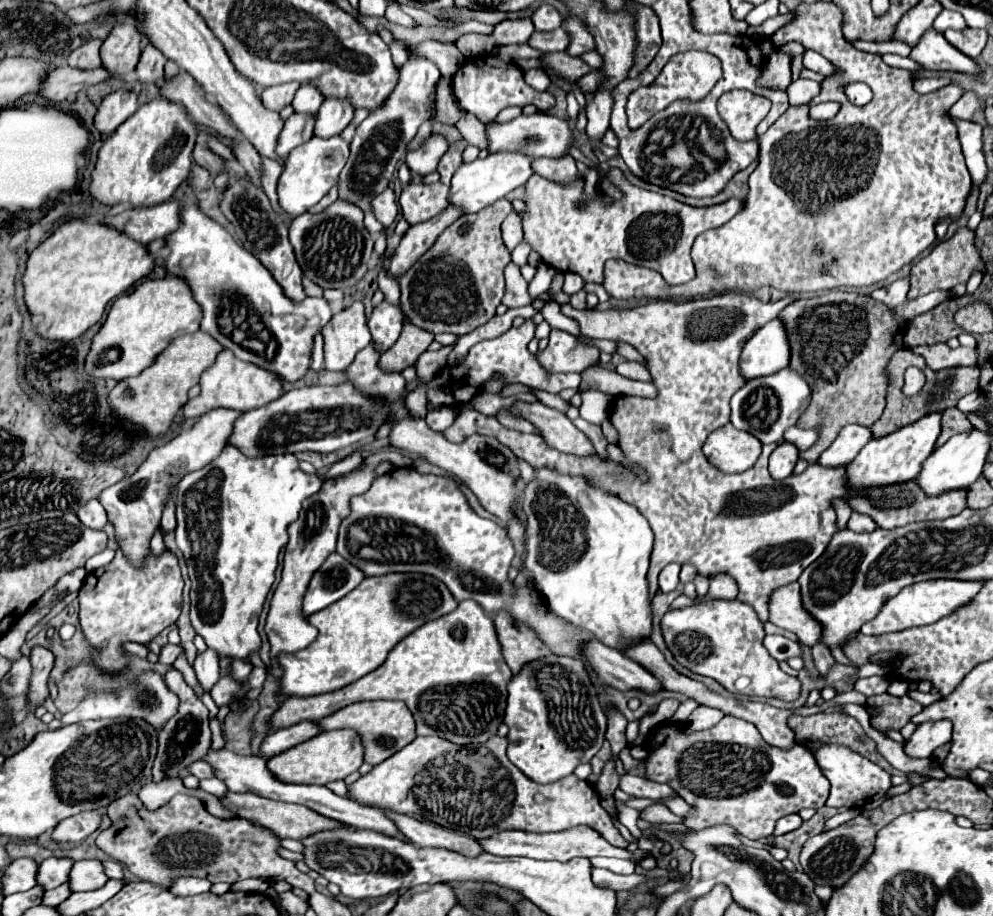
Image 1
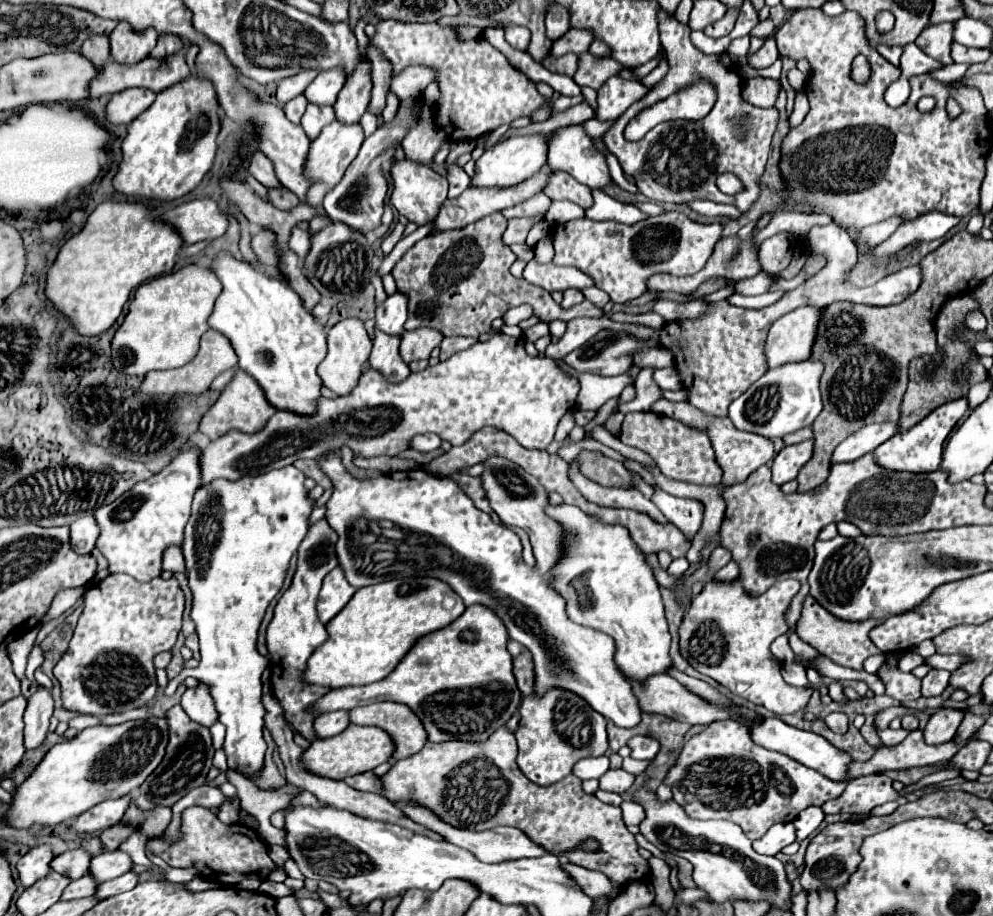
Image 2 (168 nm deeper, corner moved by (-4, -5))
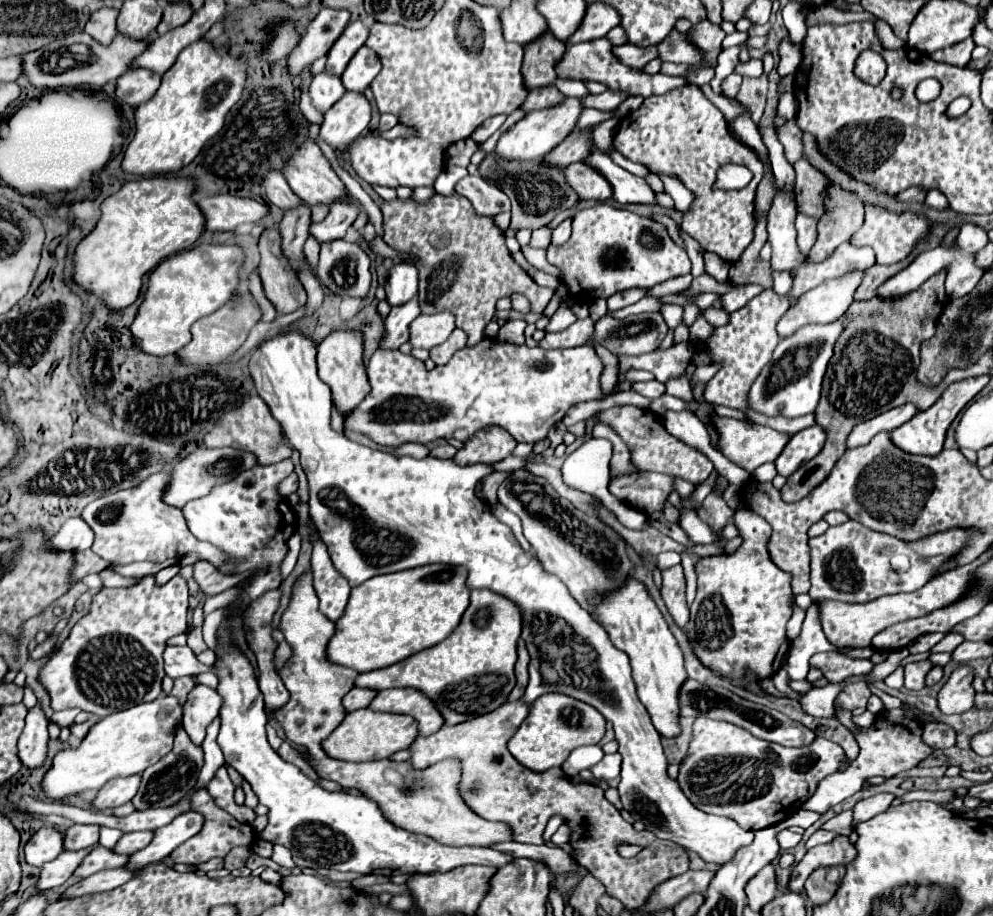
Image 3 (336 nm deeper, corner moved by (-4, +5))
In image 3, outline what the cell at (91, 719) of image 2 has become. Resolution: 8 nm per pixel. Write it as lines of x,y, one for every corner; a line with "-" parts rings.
77,709
59,711
59,713
53,713
49,721
51,721
51,723
55,723
55,725
59,725
59,727
67,727
67,725
71,725
71,721
73,721
73,717
75,717
77,713
79,713

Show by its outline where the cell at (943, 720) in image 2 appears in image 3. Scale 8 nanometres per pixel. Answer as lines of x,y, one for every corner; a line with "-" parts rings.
961,663
951,673
951,677
941,687
939,697
937,697
939,699
939,709
945,715
965,713
967,709
973,707
973,697
975,697
973,677
975,677
975,669
967,663

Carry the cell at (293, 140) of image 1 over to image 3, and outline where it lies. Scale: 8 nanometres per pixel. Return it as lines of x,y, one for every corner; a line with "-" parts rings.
321,71
313,77
311,87
309,87
309,95
313,105
325,113
333,103
337,103
343,95
345,95
345,87
341,83
341,77
329,71

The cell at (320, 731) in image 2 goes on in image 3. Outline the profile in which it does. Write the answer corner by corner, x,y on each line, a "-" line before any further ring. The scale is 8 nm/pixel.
353,689
347,693
343,705
347,711
355,711
355,709
361,709
361,707
369,707
369,703
373,701
373,697
377,695
375,689

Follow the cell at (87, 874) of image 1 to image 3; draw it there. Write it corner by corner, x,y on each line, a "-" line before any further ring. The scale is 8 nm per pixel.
137,831
137,833
127,833
119,839
119,843
113,847
117,853
133,855
135,851
147,847
153,839
153,831

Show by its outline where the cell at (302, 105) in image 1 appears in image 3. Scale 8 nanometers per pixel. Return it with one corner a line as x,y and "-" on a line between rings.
351,21
345,31
341,33
341,37
333,43
333,47
327,53
327,71
341,75
347,67
347,63
351,61
351,57
359,51
359,47
365,45
369,35
369,27
363,25
361,21

